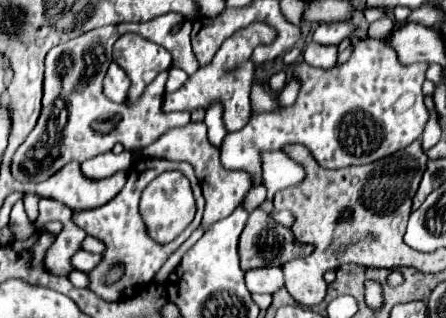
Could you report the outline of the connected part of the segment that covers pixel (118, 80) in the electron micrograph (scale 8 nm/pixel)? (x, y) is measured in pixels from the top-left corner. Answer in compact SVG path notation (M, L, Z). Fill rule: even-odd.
M112 62L104 76L104 96L110 102L124 102L126 92L128 92L128 76L116 62Z

